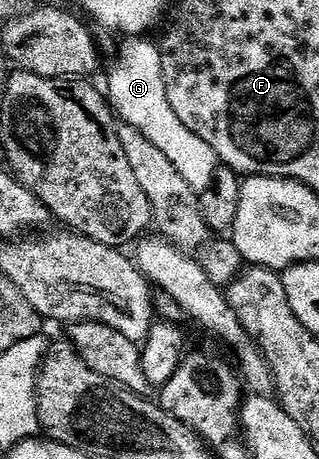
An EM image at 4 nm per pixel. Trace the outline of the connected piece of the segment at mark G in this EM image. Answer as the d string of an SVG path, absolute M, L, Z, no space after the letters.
M128 36L120 46L120 55L112 66L112 75L108 78L106 97L121 123L133 125L150 143L154 144L178 168L178 173L186 180L190 188L199 192L210 188L218 159L214 148L202 140L182 120L174 108L170 108L170 96L166 96L166 80L162 80L162 56L155 41L147 42L144 36Z

